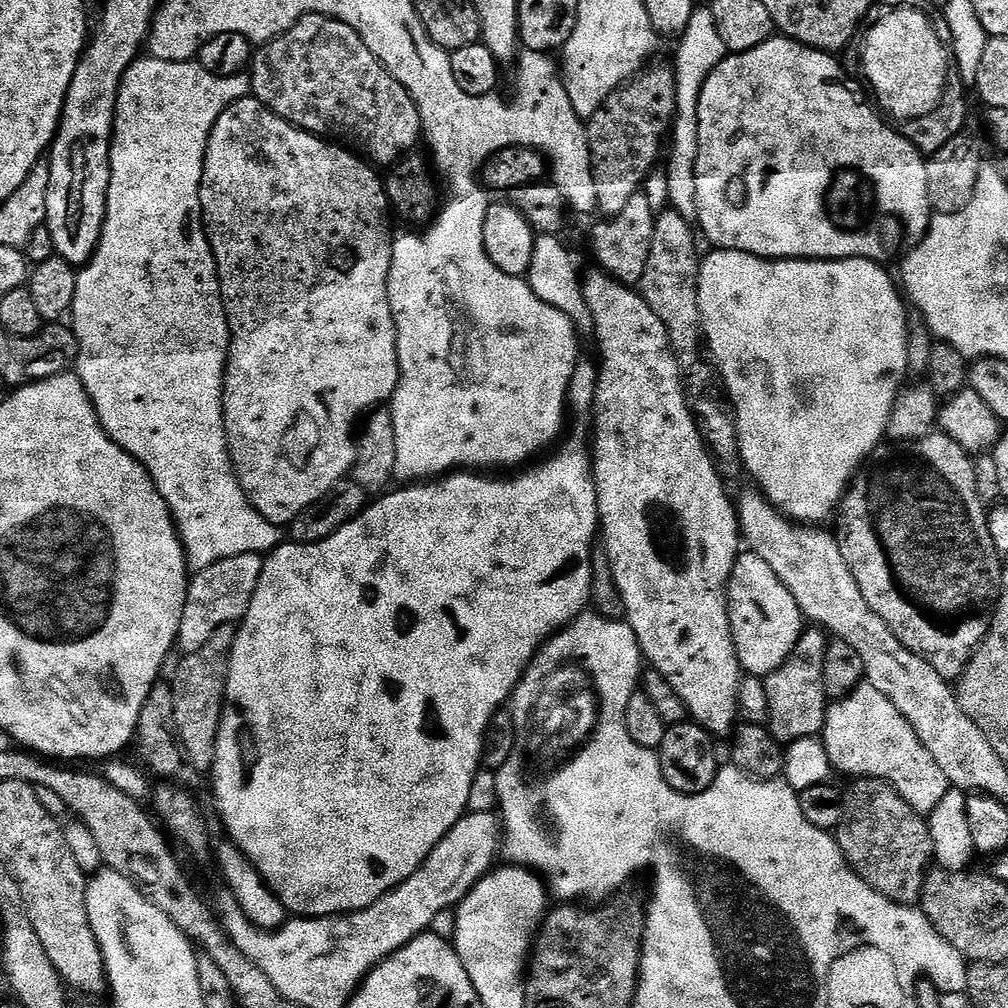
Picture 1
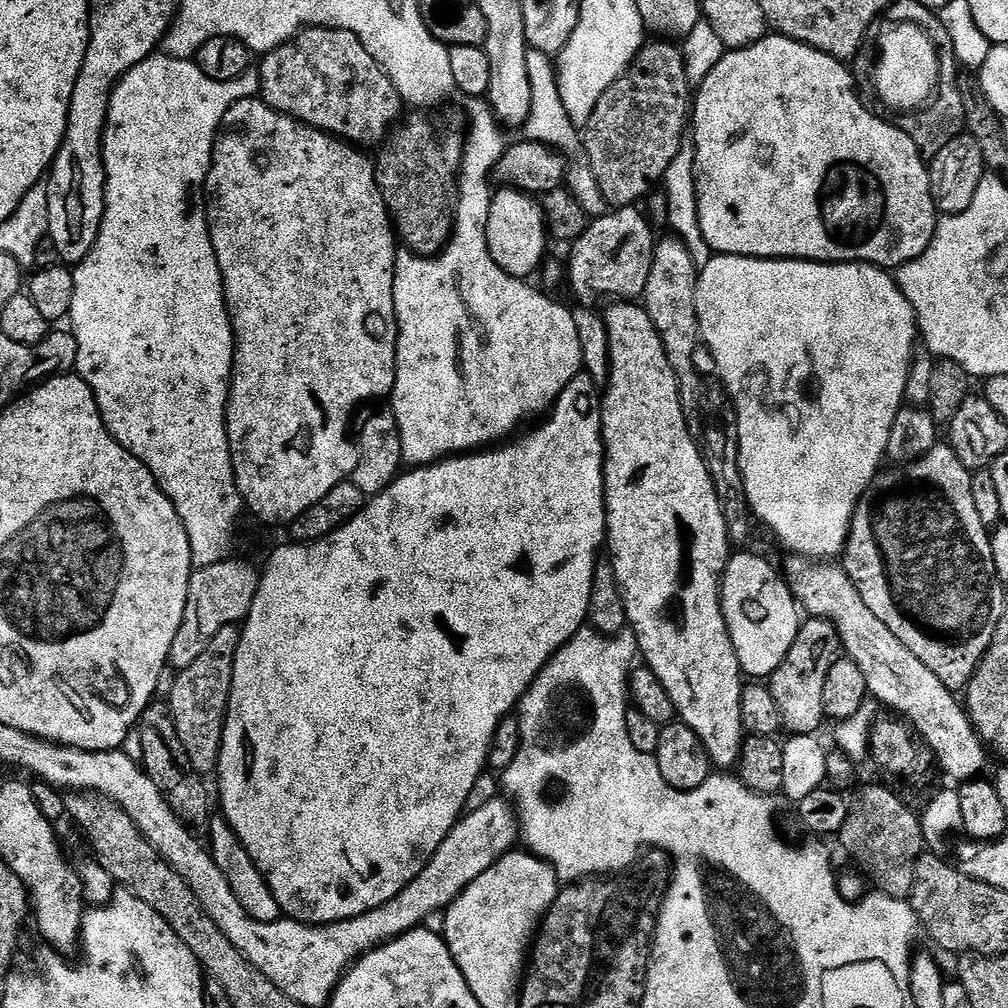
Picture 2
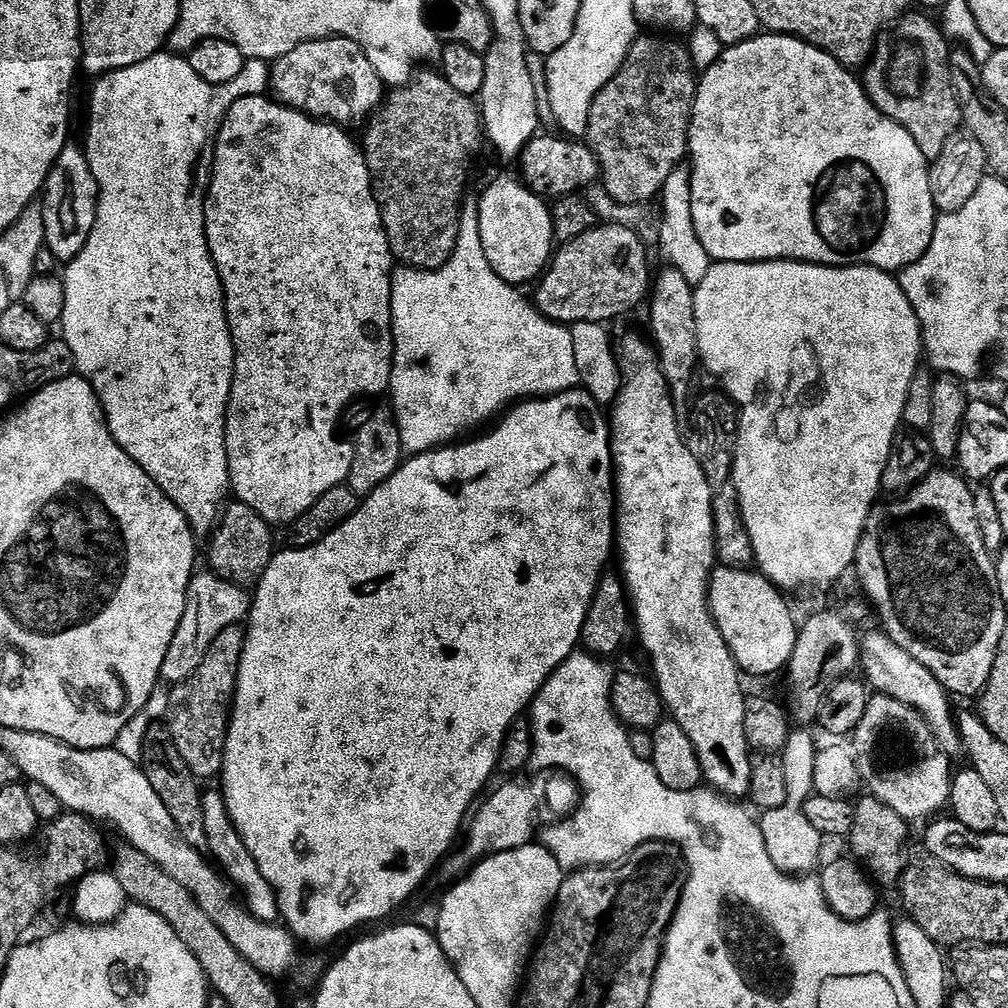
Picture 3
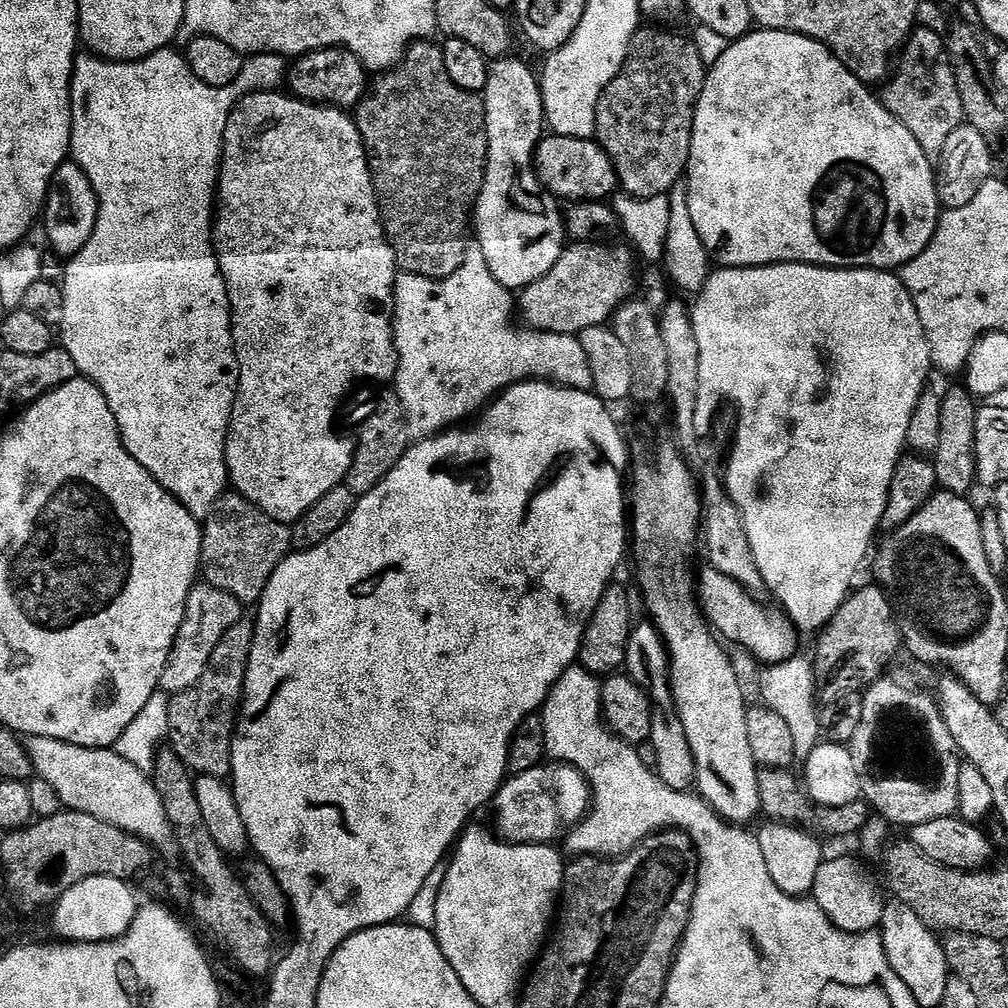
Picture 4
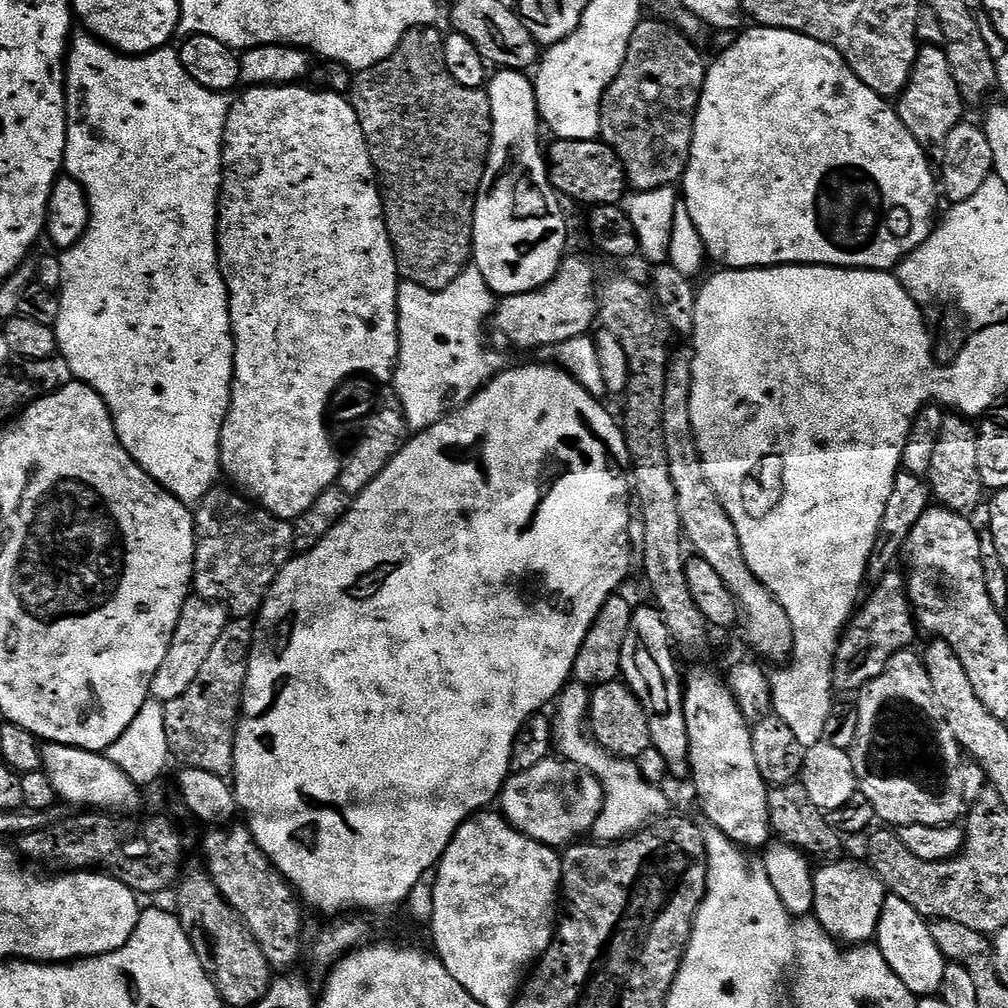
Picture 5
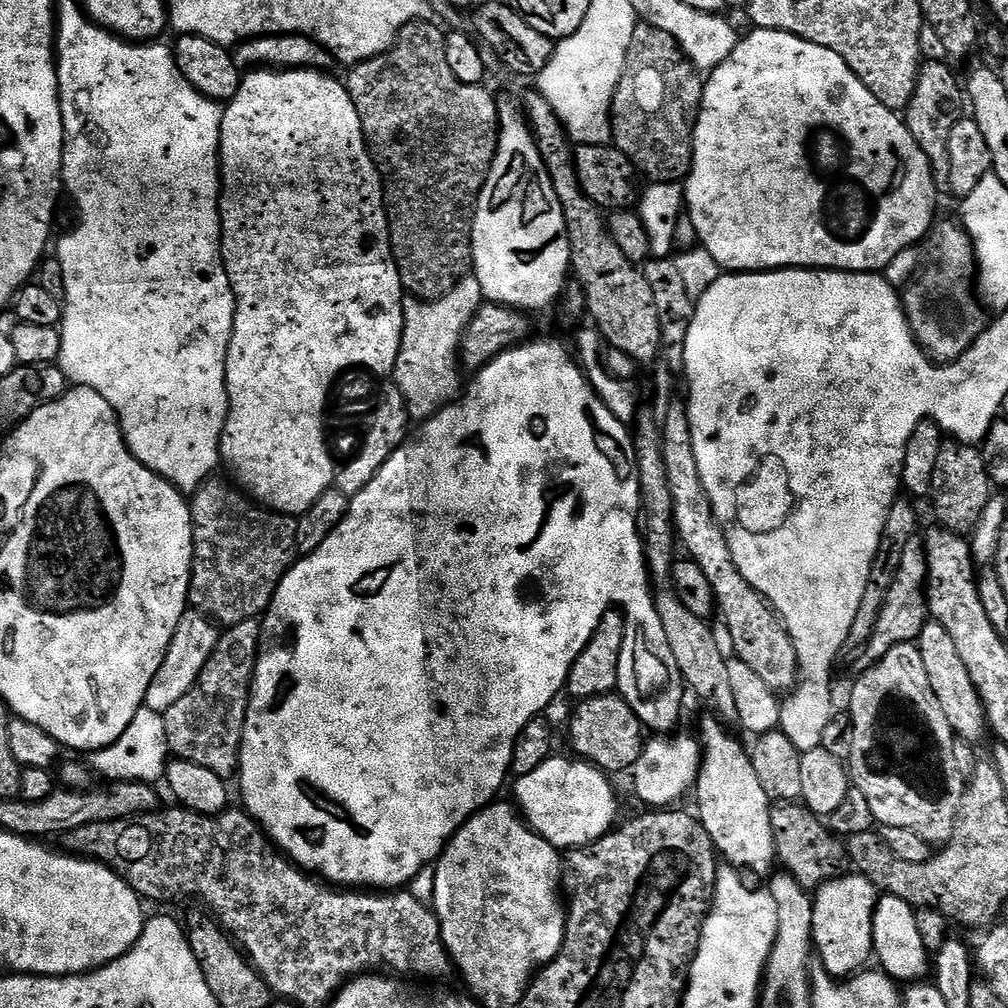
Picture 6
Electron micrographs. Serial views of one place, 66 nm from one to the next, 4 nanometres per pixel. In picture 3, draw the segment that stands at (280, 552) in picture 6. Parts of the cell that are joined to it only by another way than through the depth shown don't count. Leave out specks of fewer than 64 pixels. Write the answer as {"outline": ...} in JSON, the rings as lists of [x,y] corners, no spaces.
{"outline":[[[232,502],[223,509],[222,515],[211,533],[212,545],[208,548],[207,567],[221,576],[241,586],[255,586],[260,583],[262,574],[270,566],[278,551],[276,540],[272,537],[273,525],[267,524],[250,506]]]}

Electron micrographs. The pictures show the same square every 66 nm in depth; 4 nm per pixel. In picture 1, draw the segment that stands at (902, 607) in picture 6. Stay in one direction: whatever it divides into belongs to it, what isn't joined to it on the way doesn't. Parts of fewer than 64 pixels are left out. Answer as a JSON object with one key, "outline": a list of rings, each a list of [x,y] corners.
{"outline":[[[812,626],[800,633],[800,641],[778,670],[763,677],[766,697],[769,702],[769,716],[766,727],[775,740],[787,746],[799,740],[811,740],[824,731],[824,719],[830,701],[824,694],[822,670],[826,666],[826,650],[830,643],[829,633]]]}

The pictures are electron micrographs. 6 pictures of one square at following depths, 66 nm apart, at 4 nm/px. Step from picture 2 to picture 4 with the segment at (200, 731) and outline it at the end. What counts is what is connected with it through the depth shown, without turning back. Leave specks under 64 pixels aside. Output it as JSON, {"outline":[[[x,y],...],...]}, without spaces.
{"outline":[[[242,618],[230,626],[230,630],[222,634],[218,646],[214,646],[206,674],[202,674],[190,690],[175,693],[168,701],[170,726],[167,743],[196,776],[209,776],[222,781],[231,777],[232,737],[236,734],[236,721],[244,699],[244,679],[255,629],[255,623],[248,618]]]}

